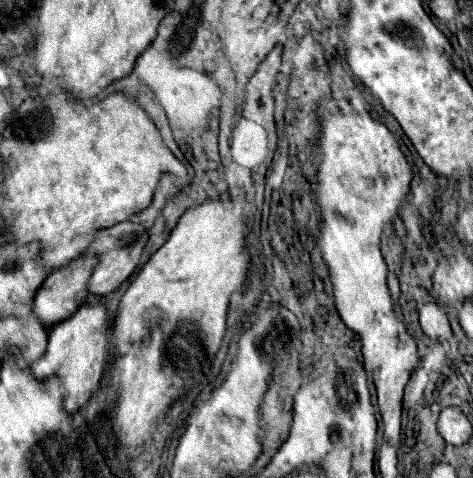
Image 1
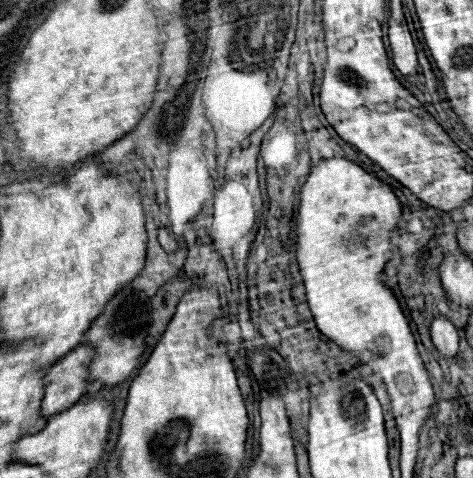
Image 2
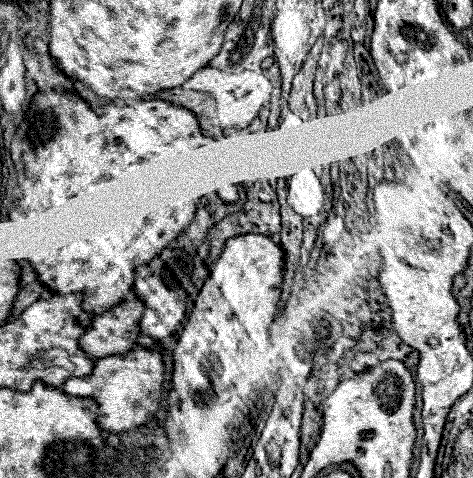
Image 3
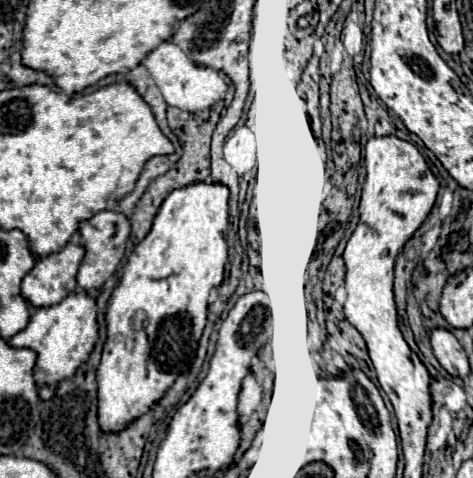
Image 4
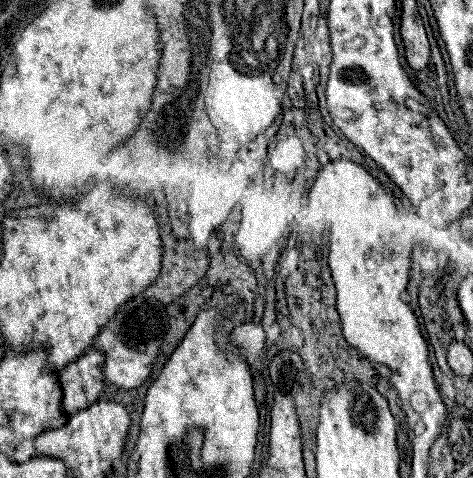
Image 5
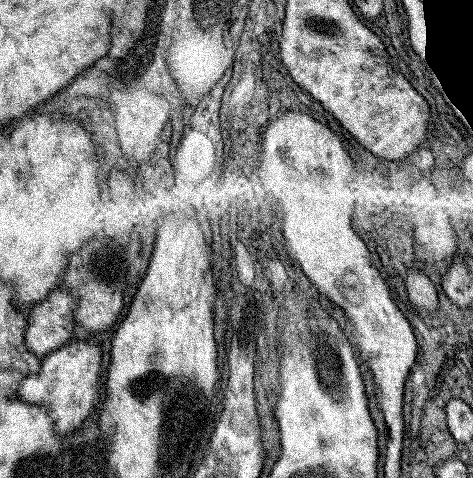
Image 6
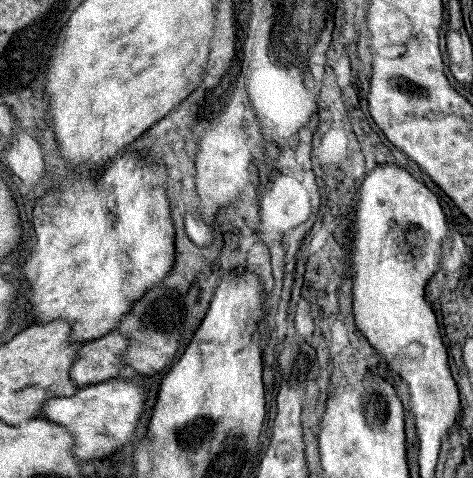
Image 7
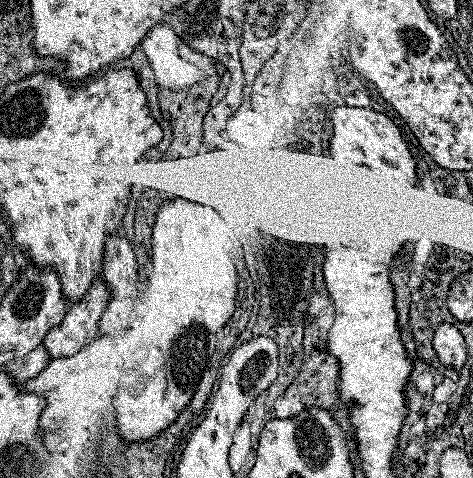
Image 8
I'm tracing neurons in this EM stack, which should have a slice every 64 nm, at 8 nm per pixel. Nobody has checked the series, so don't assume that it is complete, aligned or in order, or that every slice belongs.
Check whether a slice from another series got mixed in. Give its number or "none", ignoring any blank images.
none

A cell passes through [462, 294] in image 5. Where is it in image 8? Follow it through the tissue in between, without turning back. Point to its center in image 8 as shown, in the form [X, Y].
[470, 299]

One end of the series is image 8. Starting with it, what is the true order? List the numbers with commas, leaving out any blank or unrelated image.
8, 4, 1, 3, 6, 7, 2, 5

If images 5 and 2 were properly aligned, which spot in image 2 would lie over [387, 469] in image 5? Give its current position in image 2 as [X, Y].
[376, 457]

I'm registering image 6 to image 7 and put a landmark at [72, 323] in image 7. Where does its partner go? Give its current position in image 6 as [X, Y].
[11, 288]

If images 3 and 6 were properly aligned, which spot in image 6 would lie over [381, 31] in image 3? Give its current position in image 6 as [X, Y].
[294, 37]

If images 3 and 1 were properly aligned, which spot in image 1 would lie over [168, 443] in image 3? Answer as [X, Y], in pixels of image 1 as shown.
[108, 404]

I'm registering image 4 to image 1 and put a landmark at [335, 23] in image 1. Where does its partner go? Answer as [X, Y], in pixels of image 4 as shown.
[357, 42]

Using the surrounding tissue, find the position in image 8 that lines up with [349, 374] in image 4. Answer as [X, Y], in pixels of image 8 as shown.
[303, 404]

